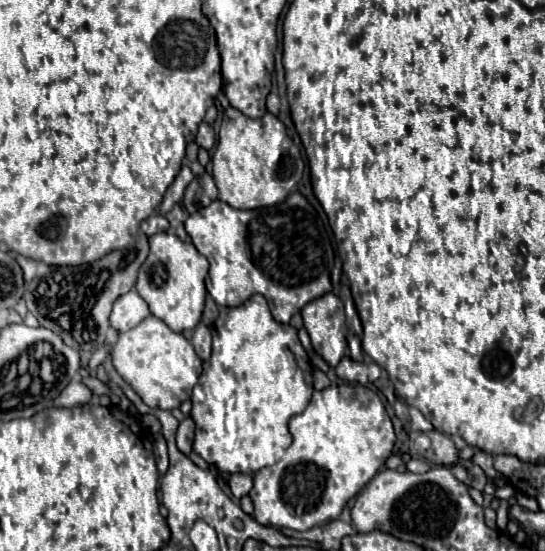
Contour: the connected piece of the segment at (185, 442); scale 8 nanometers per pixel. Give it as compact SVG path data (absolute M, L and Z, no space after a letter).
M186 417L186 419L180 423L178 433L176 433L178 449L188 455L188 453L192 451L192 441L194 441L194 421L192 421L192 417Z

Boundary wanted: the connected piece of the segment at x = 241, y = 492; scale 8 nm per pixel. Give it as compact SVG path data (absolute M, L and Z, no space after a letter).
M246 473L230 475L230 491L234 493L235 498L240 499L248 495L250 489L252 489L252 475L246 475Z

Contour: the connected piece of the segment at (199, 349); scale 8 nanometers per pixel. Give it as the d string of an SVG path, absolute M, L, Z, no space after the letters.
M198 325L194 329L194 335L192 335L192 345L194 345L194 351L198 353L198 357L202 361L206 361L210 357L210 351L212 351L212 331L210 327L206 325Z

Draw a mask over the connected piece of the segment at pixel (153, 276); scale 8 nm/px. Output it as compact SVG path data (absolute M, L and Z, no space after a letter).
M156 233L156 235L150 237L150 255L146 257L146 261L140 267L138 281L136 281L136 291L148 303L152 315L162 319L172 331L182 333L182 331L194 329L200 323L202 309L204 309L204 299L206 299L206 285L204 285L206 275L208 275L208 261L206 261L204 255L198 253L198 249L192 243L184 243L172 233Z

